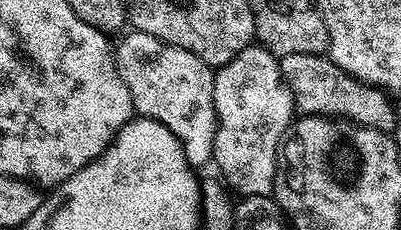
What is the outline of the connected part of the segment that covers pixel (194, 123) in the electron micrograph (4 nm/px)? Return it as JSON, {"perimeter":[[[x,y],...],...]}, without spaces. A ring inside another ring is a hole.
{"perimeter":[[[130,30],[122,38],[122,41],[117,41],[114,61],[118,64],[118,73],[124,86],[128,86],[128,94],[132,94],[135,113],[139,117],[168,126],[168,130],[172,130],[172,134],[176,134],[176,138],[182,143],[182,149],[191,168],[198,170],[201,169],[201,164],[209,165],[214,154],[214,139],[218,125],[212,98],[215,69],[196,58],[196,54],[180,50],[180,46],[166,44],[160,38],[152,38],[152,34]]]}

